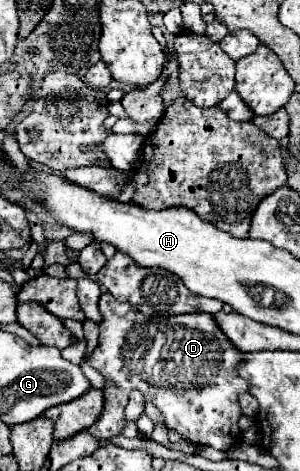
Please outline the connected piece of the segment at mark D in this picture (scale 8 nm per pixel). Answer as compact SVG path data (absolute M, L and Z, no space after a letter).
M104 292L98 302L102 322L98 346L92 354L86 356L86 362L96 368L106 384L104 384L104 408L90 428L88 434L94 438L112 438L118 436L124 428L124 406L128 402L128 394L132 390L140 390L146 400L150 400L164 416L166 426L180 432L186 440L202 446L212 446L216 450L228 450L240 442L240 428L236 420L240 418L238 394L248 392L248 380L238 376L238 368L244 362L244 352L236 350L234 344L220 332L212 314L180 314L180 316L162 316L148 318L142 312L136 312L128 302L118 302L112 294Z

